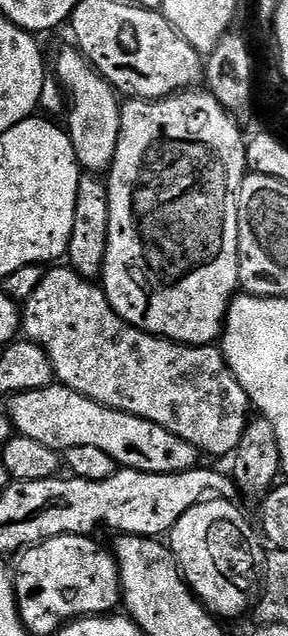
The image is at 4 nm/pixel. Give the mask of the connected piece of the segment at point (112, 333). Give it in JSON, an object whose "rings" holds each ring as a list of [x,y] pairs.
{"rings":[[[58,265],[56,268],[49,268],[45,270],[43,280],[39,285],[37,285],[35,292],[31,292],[31,296],[23,304],[24,337],[30,342],[39,344],[43,348],[43,352],[47,352],[47,356],[53,365],[54,379],[56,379],[60,385],[71,388],[75,392],[79,392],[83,396],[87,396],[91,400],[95,400],[107,408],[125,410],[129,414],[134,414],[140,418],[146,418],[155,424],[159,424],[163,428],[167,428],[167,432],[175,432],[175,436],[179,436],[183,440],[187,440],[202,455],[232,455],[234,451],[236,451],[237,445],[243,440],[245,425],[249,423],[249,419],[251,417],[251,403],[249,401],[249,397],[247,396],[247,392],[243,392],[243,388],[239,384],[239,380],[233,375],[231,368],[225,362],[224,353],[222,353],[222,351],[213,344],[208,346],[186,346],[184,342],[172,342],[169,338],[158,338],[155,334],[148,334],[139,328],[128,326],[127,323],[124,322],[124,320],[115,312],[115,308],[109,302],[109,299],[105,297],[105,291],[100,285],[94,284],[88,278],[79,276],[68,265],[61,265]]]}

